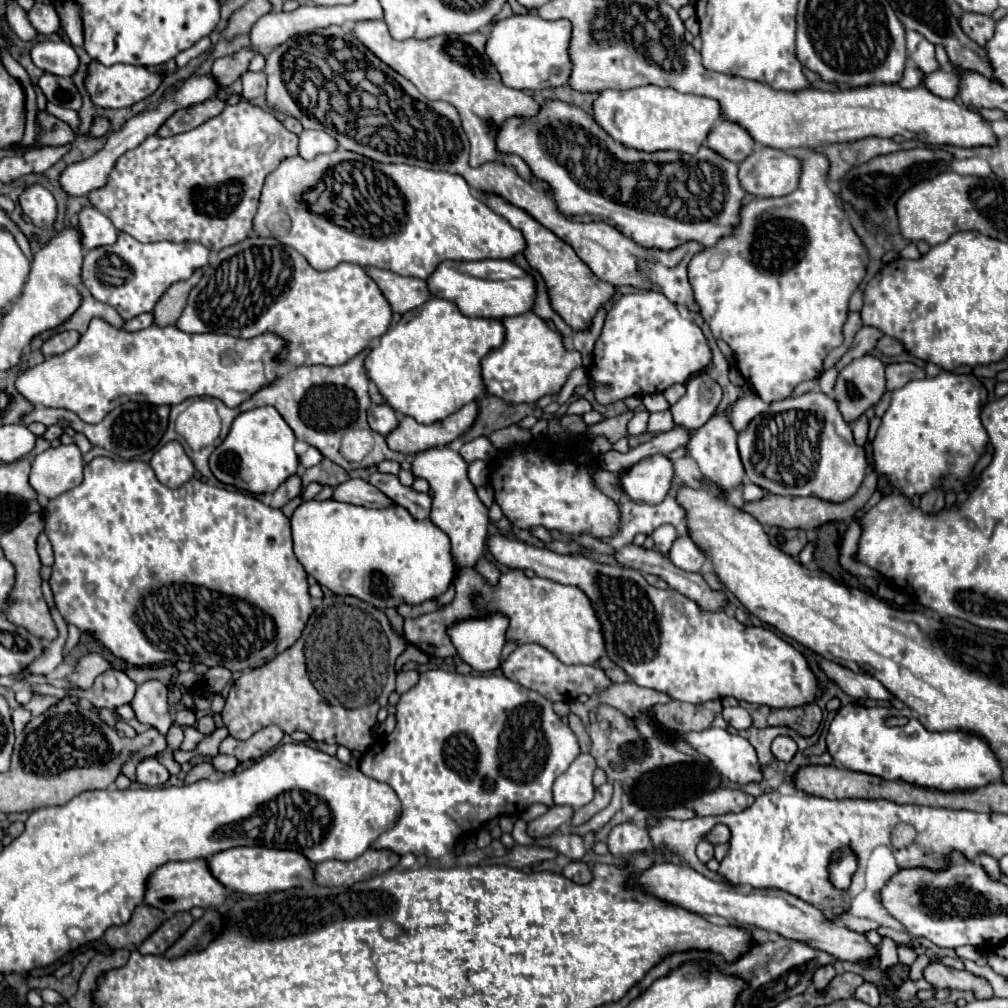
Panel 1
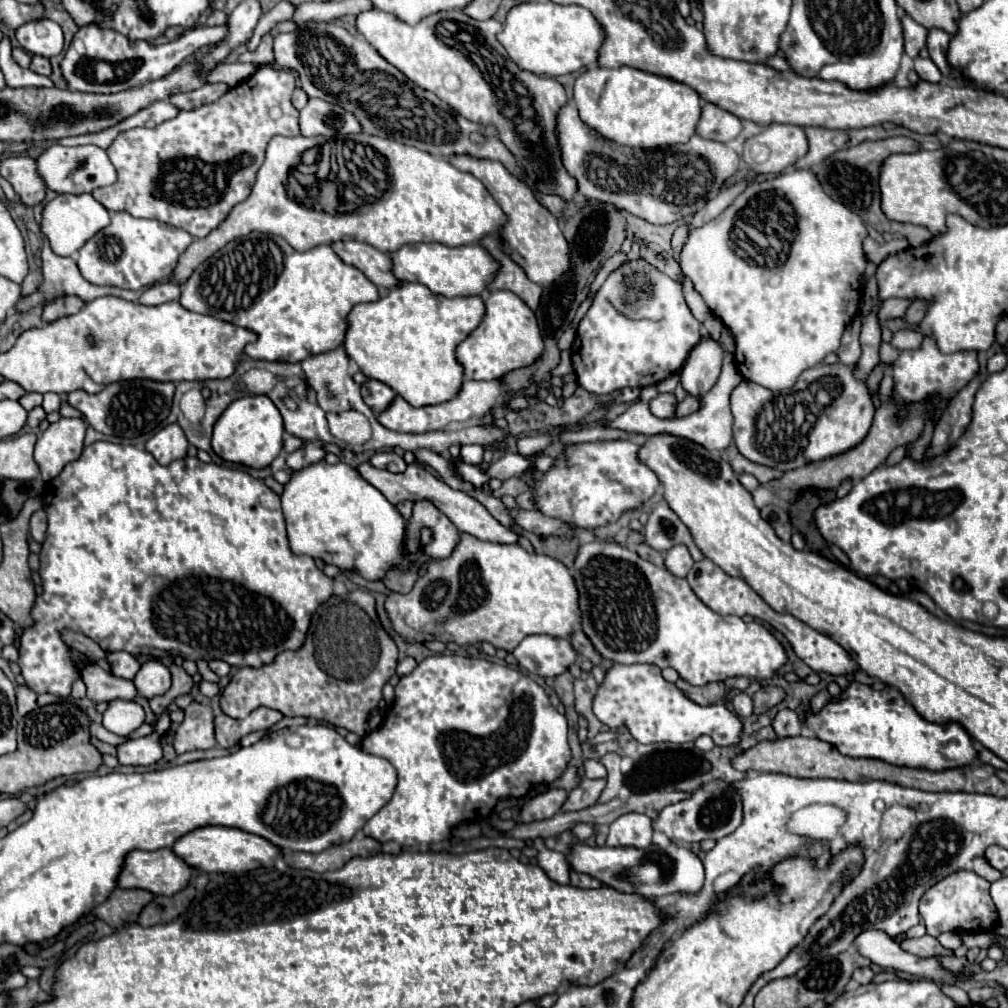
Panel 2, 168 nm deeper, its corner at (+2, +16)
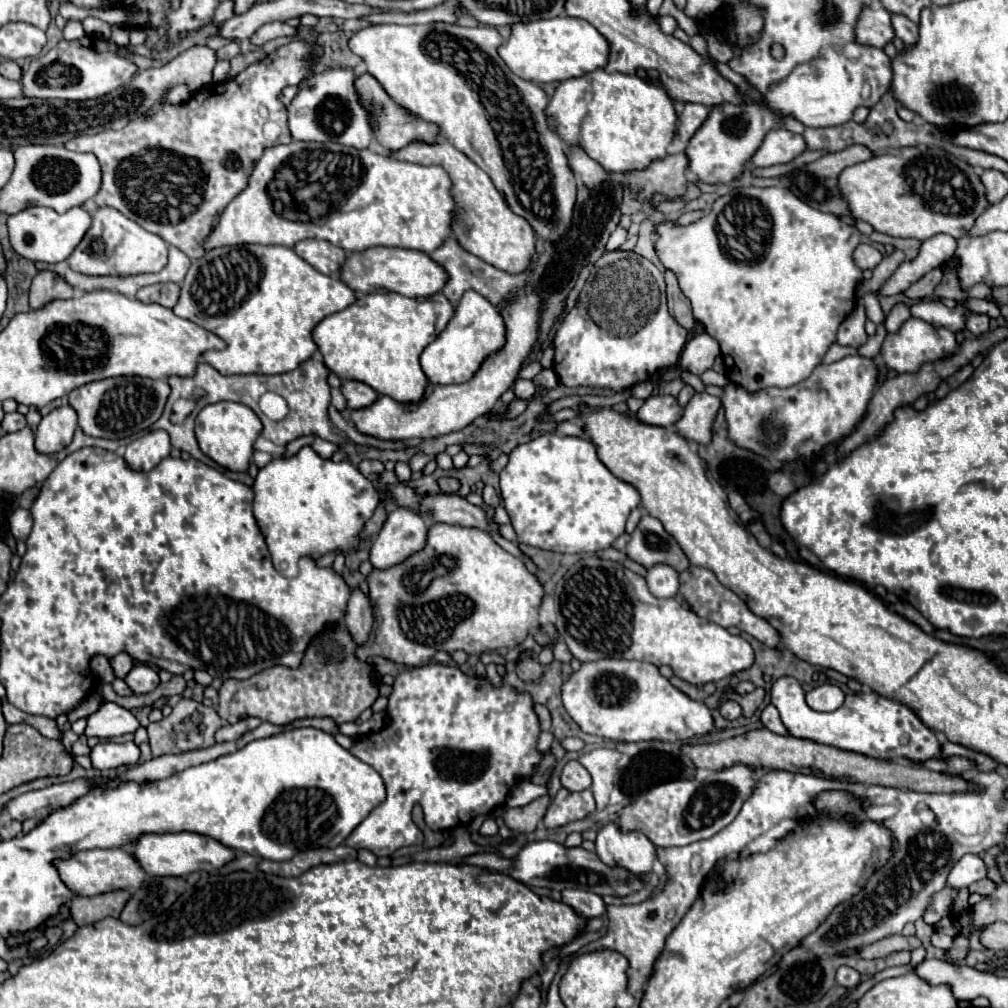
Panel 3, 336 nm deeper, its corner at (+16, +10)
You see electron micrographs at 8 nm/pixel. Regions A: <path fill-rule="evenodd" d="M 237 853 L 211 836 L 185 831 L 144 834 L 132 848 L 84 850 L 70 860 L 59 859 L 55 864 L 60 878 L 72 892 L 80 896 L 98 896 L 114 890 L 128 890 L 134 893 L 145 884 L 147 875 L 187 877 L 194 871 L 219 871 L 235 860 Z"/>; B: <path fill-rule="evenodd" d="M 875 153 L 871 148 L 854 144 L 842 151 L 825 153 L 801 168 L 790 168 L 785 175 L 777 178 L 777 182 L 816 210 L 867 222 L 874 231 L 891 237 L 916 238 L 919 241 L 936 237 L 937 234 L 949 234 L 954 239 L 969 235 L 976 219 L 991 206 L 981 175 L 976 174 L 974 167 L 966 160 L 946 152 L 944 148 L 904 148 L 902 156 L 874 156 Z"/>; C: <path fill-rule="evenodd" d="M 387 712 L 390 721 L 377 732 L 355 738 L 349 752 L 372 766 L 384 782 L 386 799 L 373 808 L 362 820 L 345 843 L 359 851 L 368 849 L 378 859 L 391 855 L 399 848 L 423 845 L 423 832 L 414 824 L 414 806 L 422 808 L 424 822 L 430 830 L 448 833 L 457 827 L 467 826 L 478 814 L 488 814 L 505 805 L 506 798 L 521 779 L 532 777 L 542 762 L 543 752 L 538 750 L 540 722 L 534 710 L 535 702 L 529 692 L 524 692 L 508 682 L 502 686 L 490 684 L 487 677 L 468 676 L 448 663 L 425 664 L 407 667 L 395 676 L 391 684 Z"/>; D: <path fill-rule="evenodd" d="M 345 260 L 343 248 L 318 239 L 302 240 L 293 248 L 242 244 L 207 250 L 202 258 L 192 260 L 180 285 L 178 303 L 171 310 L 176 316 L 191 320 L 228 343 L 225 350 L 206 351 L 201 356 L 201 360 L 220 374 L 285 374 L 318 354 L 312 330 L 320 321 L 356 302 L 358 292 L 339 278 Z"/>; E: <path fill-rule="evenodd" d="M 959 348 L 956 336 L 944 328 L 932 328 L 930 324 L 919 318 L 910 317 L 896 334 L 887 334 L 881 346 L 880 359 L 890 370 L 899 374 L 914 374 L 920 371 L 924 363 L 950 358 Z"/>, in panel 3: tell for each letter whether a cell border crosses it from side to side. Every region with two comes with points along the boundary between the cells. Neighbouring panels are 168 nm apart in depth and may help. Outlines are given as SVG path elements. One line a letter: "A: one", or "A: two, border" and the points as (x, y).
A: two, border (132, 848), (135, 859), (147, 874)
B: two, border (873, 156), (848, 166), (838, 177), (839, 189), (854, 217)
C: one
D: two, border (293, 248), (302, 258), (322, 273), (338, 277)
E: one

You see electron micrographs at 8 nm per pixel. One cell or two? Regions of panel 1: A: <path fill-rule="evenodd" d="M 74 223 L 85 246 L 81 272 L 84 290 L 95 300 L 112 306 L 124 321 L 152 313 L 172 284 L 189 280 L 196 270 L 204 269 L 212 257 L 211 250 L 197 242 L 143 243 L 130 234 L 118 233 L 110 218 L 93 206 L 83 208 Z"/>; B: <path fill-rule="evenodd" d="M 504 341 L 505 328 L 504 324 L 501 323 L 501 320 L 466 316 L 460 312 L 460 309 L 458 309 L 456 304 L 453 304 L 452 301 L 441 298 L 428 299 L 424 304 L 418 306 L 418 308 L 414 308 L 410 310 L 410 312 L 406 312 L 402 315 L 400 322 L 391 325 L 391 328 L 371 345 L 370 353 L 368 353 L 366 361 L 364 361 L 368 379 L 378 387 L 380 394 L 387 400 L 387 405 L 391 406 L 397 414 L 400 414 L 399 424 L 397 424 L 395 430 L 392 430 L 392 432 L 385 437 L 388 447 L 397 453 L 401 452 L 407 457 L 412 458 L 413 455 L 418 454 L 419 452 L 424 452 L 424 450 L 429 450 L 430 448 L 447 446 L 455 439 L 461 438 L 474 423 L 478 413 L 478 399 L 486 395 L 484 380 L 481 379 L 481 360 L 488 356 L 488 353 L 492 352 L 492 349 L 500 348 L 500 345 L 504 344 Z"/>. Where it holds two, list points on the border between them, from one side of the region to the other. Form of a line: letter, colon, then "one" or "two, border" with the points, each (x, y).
A: two, border (118, 233), (114, 243), (85, 249)
B: two, border (476, 402), (470, 401), (432, 423), (420, 423), (411, 415), (400, 416)

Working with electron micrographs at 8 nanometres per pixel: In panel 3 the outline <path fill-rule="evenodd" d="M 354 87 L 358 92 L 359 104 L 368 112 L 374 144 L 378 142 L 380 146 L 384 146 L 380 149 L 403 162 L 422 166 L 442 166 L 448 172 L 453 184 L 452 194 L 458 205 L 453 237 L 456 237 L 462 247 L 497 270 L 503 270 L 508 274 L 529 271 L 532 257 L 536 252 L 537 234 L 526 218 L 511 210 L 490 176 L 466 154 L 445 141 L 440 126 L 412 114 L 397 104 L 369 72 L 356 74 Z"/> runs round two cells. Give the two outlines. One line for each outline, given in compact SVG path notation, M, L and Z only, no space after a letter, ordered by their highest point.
M369 72L356 74L354 87L358 92L357 98L359 99L359 104L363 105L363 108L368 112L374 144L378 142L380 146L384 146L384 148L380 149L390 154L398 152L398 150L402 150L408 145L412 145L413 142L435 145L445 141L445 138L442 137L440 126L422 119L417 114L412 114L412 112L397 104L387 94L386 90L382 88L380 82Z
M443 141L435 145L413 142L398 152L390 153L403 162L422 166L442 166L452 180L452 194L458 205L454 220L456 240L471 254L491 264L497 270L508 274L520 274L529 271L532 257L536 252L537 234L526 218L511 210L498 192L492 180L482 168L450 142Z

